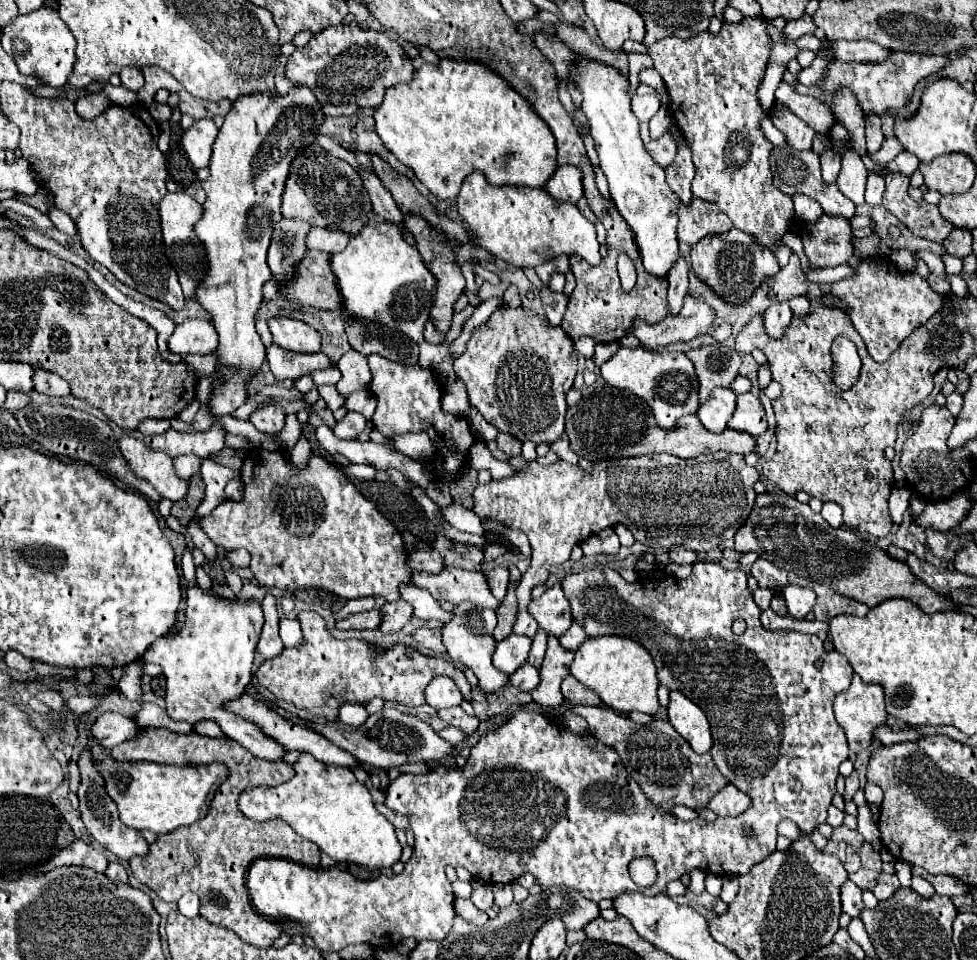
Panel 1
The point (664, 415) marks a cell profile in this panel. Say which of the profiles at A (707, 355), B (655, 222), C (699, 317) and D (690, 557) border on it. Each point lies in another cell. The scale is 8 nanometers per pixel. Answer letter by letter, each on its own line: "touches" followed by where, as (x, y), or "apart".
A: touches (696, 375)
B: apart
C: touches (650, 348)
D: apart

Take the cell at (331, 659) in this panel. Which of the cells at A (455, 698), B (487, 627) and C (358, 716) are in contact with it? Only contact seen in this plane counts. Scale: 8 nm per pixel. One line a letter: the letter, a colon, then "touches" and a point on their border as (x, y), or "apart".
A: touches (447, 677)
B: touches (457, 665)
C: touches (347, 702)

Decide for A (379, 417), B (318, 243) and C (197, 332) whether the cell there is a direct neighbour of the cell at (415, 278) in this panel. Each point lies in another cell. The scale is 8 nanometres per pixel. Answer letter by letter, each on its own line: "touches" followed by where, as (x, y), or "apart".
A: touches (424, 367)
B: touches (342, 249)
C: apart

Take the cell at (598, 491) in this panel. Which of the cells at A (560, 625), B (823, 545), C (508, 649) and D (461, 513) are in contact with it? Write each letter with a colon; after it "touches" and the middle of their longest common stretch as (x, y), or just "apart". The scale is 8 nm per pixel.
A: touches (530, 615)
B: touches (748, 517)
C: touches (522, 634)
D: touches (476, 514)

